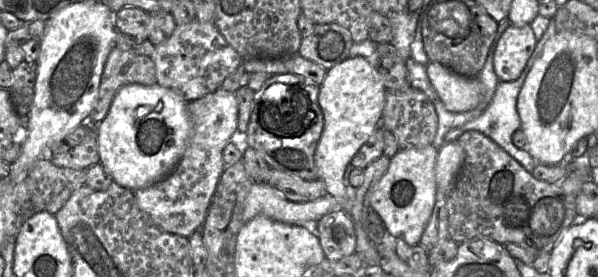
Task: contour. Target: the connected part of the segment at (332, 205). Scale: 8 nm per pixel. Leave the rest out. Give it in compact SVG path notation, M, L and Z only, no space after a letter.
M253 183L245 199L243 224L257 216L302 226L317 236L317 223L326 214L341 210L337 200L326 194L312 202L297 203L287 200L284 195L266 183Z

